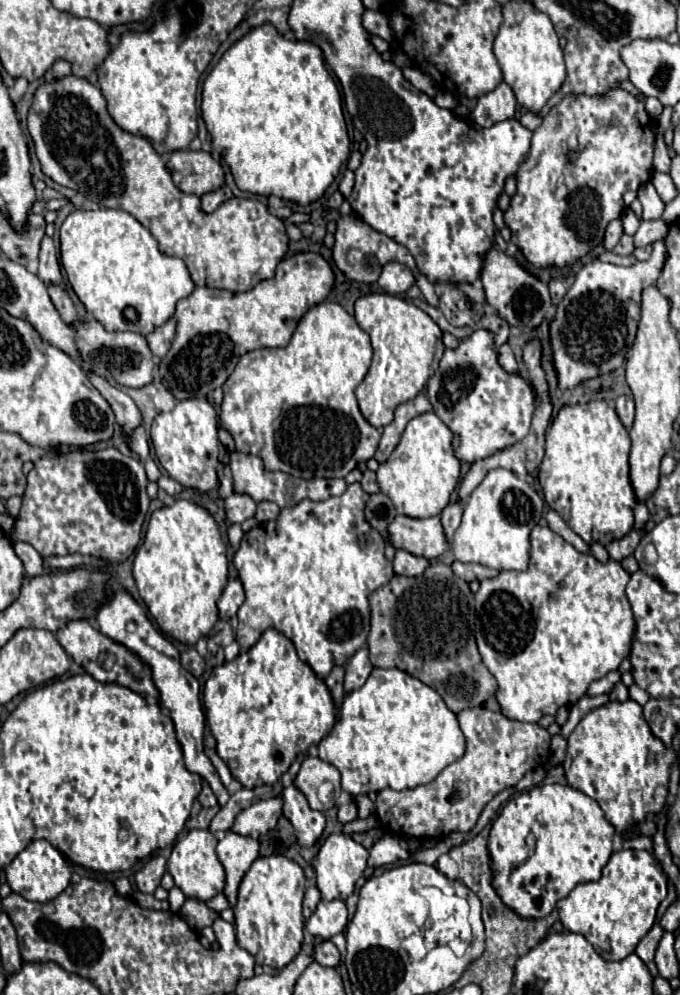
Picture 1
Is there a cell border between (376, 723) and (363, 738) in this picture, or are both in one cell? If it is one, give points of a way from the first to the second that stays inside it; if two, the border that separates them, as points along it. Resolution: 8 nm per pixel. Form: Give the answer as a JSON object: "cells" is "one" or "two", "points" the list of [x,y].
{"cells":"one","points":[[371,738]]}

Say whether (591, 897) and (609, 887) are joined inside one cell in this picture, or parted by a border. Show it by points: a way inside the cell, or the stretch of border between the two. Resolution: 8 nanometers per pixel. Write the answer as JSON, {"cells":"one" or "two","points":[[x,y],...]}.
{"cells":"one","points":[[589,891]]}

